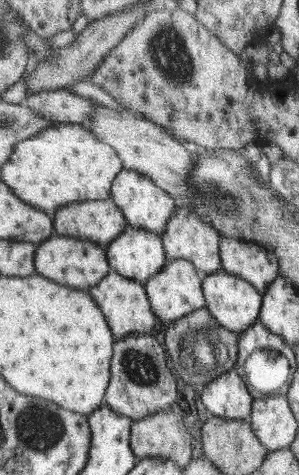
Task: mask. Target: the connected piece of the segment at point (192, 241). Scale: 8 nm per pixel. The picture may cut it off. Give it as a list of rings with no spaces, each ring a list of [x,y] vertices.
[[[178,203],[178,210],[172,214],[168,228],[164,232],[163,244],[170,261],[175,259],[189,259],[197,267],[203,276],[212,275],[223,269],[221,259],[222,235],[218,228],[214,228],[210,222],[202,220],[189,205]]]

